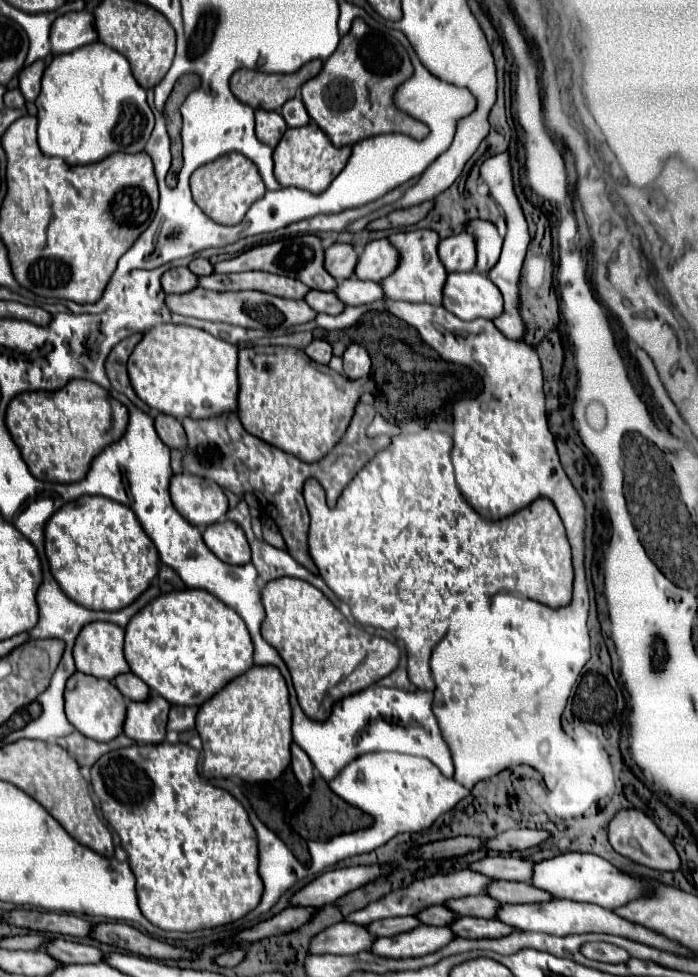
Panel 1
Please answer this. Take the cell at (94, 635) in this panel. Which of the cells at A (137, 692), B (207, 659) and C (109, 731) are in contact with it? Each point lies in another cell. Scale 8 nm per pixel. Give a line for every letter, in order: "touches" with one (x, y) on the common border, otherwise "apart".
A: touches (120, 674)
B: touches (124, 651)
C: touches (95, 676)

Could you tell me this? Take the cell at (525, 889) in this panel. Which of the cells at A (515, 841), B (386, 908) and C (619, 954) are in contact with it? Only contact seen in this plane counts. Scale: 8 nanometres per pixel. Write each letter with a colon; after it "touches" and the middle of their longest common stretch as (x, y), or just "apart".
A: apart
B: touches (488, 885)
C: apart

